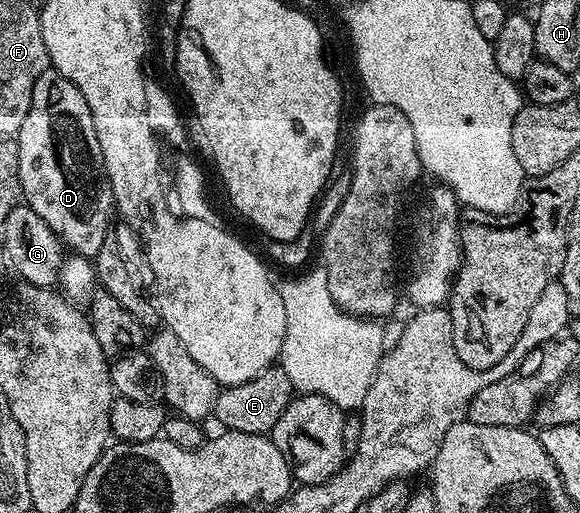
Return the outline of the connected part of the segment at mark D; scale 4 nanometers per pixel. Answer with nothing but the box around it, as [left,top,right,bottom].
[16,68,116,259]

